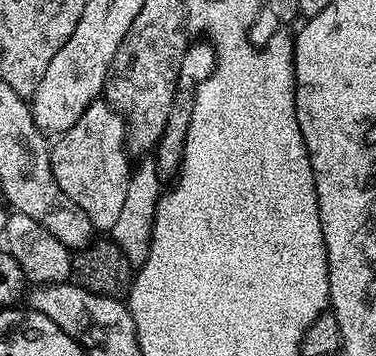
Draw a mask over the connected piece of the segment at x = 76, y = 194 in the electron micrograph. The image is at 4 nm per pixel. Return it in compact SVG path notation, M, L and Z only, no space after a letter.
M105 98L95 99L72 129L53 140L50 160L56 185L88 213L95 229L109 232L123 210L132 170L132 159L126 150L126 121L122 114Z

